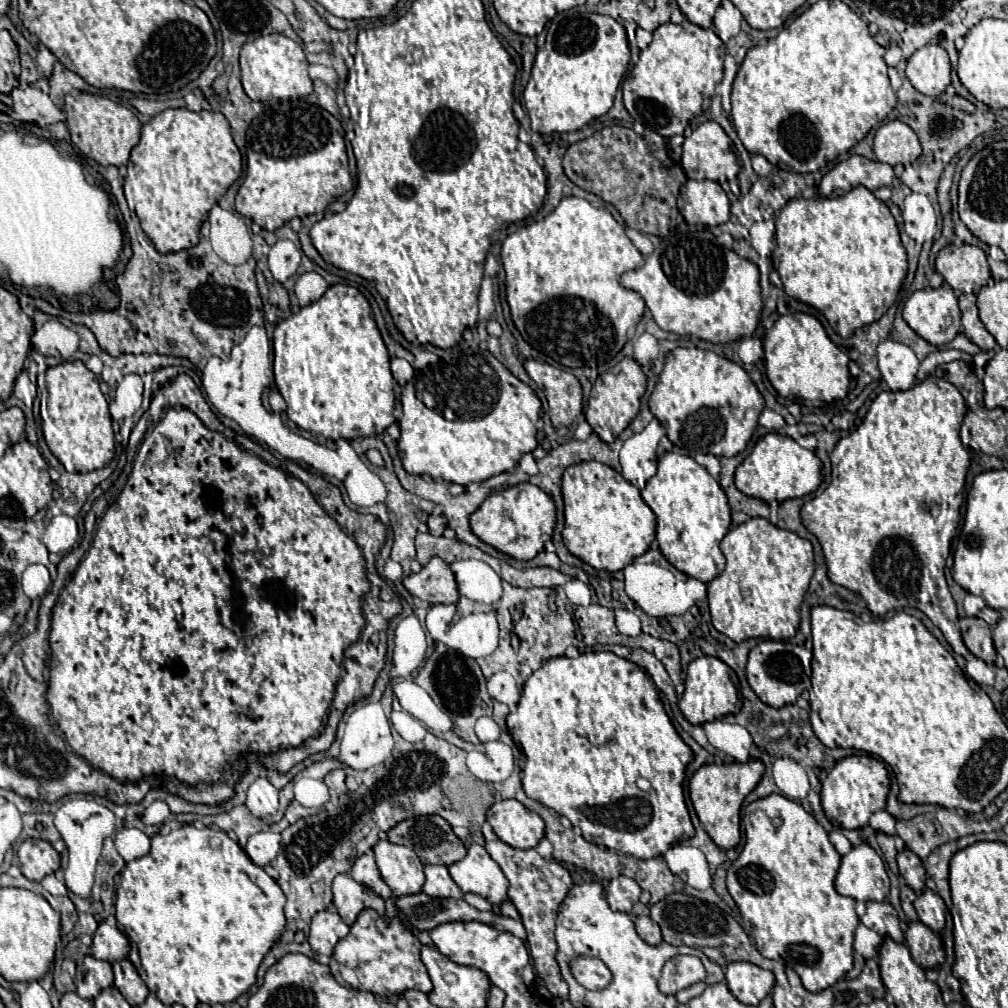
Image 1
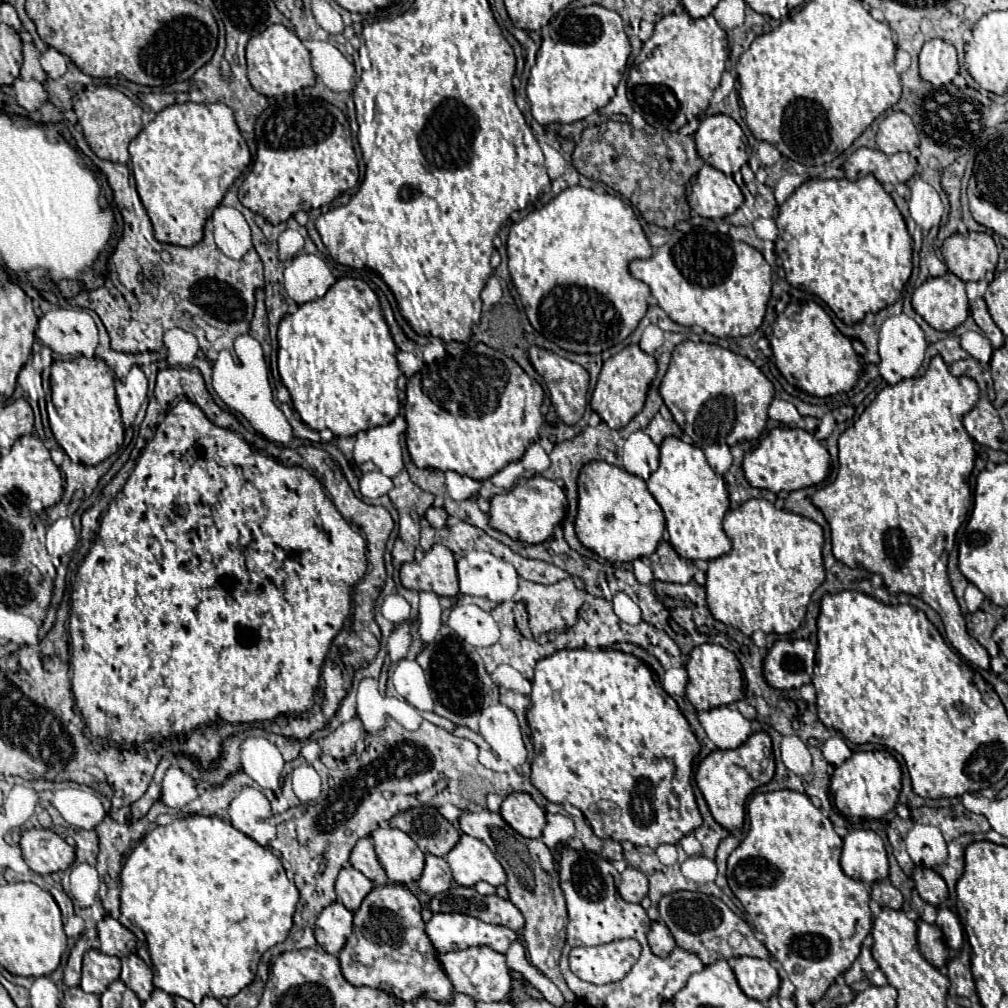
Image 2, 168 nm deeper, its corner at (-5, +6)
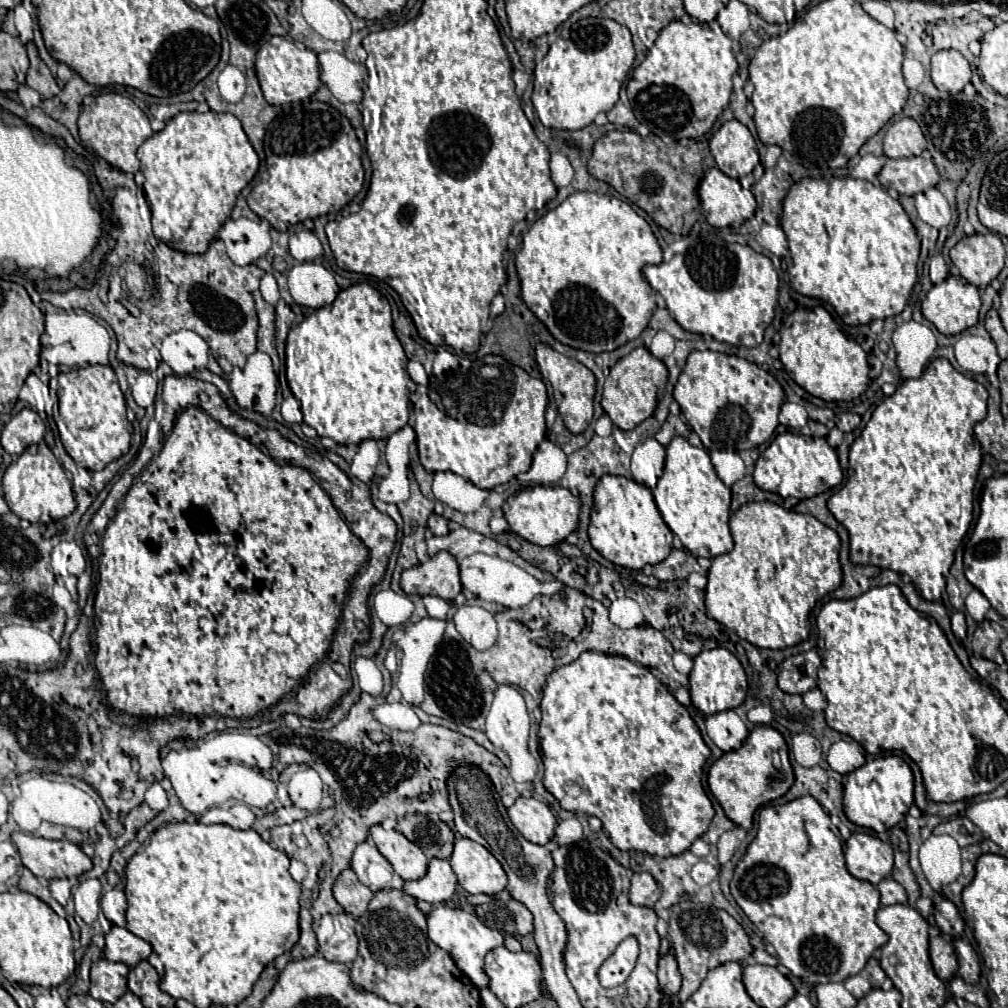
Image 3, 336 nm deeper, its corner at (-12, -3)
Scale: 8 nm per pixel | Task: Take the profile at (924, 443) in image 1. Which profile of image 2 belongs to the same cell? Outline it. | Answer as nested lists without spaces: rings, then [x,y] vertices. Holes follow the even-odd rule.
[[[935,356],[927,368],[927,372],[923,376],[917,376],[917,378],[909,378],[909,380],[901,380],[899,384],[895,386],[885,386],[877,398],[871,402],[871,406],[865,408],[865,412],[859,416],[859,420],[847,428],[841,436],[839,436],[839,474],[837,478],[829,484],[829,486],[823,486],[819,488],[813,496],[811,496],[811,502],[823,512],[825,520],[829,522],[829,528],[831,528],[831,544],[833,544],[833,556],[843,562],[845,566],[849,568],[865,568],[867,572],[871,574],[879,574],[883,578],[883,584],[885,588],[889,590],[891,596],[897,596],[897,594],[911,594],[911,596],[917,596],[921,598],[925,604],[929,604],[943,620],[945,624],[945,634],[951,642],[951,646],[969,662],[981,666],[981,668],[989,668],[989,654],[983,646],[979,646],[979,642],[975,642],[969,634],[967,634],[967,628],[965,628],[965,620],[961,616],[961,608],[955,600],[955,594],[953,594],[953,588],[949,584],[949,578],[947,578],[947,556],[955,544],[955,534],[961,526],[961,522],[965,520],[967,512],[969,512],[969,506],[971,506],[971,490],[969,490],[969,474],[973,470],[973,456],[975,456],[975,448],[973,448],[973,440],[971,436],[967,434],[965,426],[963,426],[963,416],[975,408],[979,400],[979,386],[975,380],[967,378],[967,376],[961,376],[961,378],[955,378],[951,376],[947,364]]]

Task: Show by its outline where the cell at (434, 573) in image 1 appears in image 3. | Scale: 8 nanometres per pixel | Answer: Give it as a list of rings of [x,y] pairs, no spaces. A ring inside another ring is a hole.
[[[440,551],[426,563],[402,571],[400,587],[404,593],[436,595],[446,601],[454,601],[462,591],[458,563],[448,551]]]

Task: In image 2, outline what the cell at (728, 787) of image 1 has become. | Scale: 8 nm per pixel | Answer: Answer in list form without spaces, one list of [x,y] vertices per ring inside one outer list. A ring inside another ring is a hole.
[[[753,732],[749,736],[749,740],[735,750],[711,752],[699,764],[695,782],[697,782],[703,798],[707,800],[707,806],[709,806],[715,822],[721,824],[725,830],[733,832],[735,828],[737,830],[743,828],[746,803],[751,793],[757,786],[769,782],[773,778],[773,772],[775,772],[775,760],[773,760],[773,752],[771,752],[771,738],[765,732]],[[735,762],[743,762],[743,768],[737,766]]]

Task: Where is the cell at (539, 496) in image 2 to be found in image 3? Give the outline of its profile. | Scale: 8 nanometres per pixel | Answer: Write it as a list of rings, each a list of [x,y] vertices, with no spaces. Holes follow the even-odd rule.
[[[534,485],[528,489],[520,489],[512,493],[504,503],[504,517],[510,523],[510,529],[518,533],[522,539],[534,545],[556,545],[564,541],[576,527],[580,515],[580,499],[572,495],[564,487],[550,487],[550,485]]]

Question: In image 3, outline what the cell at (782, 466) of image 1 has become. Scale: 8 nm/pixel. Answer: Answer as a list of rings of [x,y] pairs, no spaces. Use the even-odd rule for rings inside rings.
[[[784,431],[768,445],[768,449],[758,457],[754,469],[754,483],[770,493],[794,499],[810,499],[824,491],[830,491],[842,481],[842,467],[836,451],[828,445],[824,437],[804,437],[800,433]]]

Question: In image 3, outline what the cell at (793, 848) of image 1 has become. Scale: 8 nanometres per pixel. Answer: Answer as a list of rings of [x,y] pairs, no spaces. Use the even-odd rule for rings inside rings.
[[[800,797],[784,805],[768,805],[760,811],[760,827],[744,857],[734,869],[730,891],[748,919],[764,933],[764,941],[774,945],[778,961],[796,977],[808,983],[844,981],[864,969],[870,955],[888,941],[888,935],[876,925],[880,893],[868,881],[856,879],[844,865],[841,838],[832,831],[828,813],[812,797]]]

